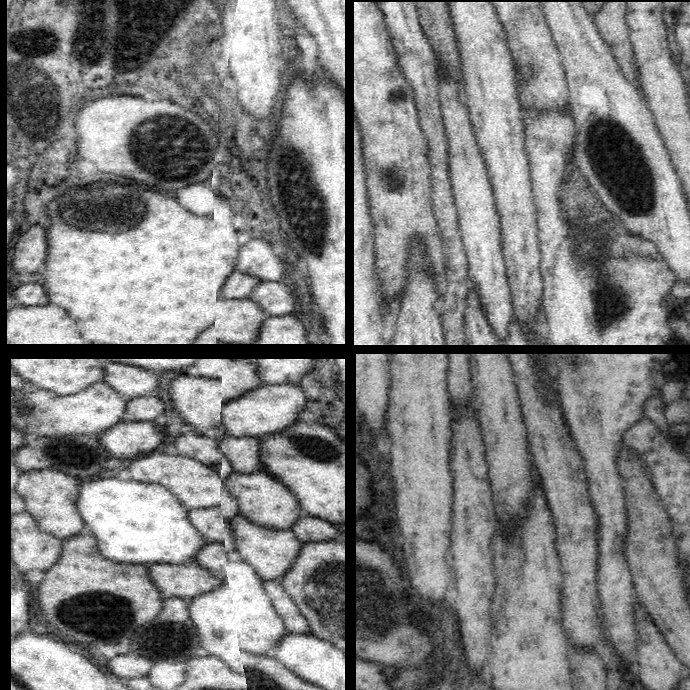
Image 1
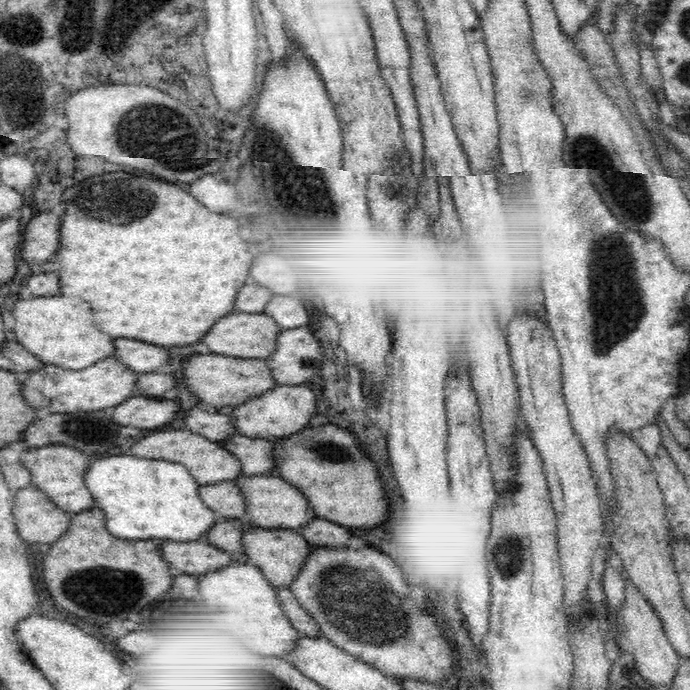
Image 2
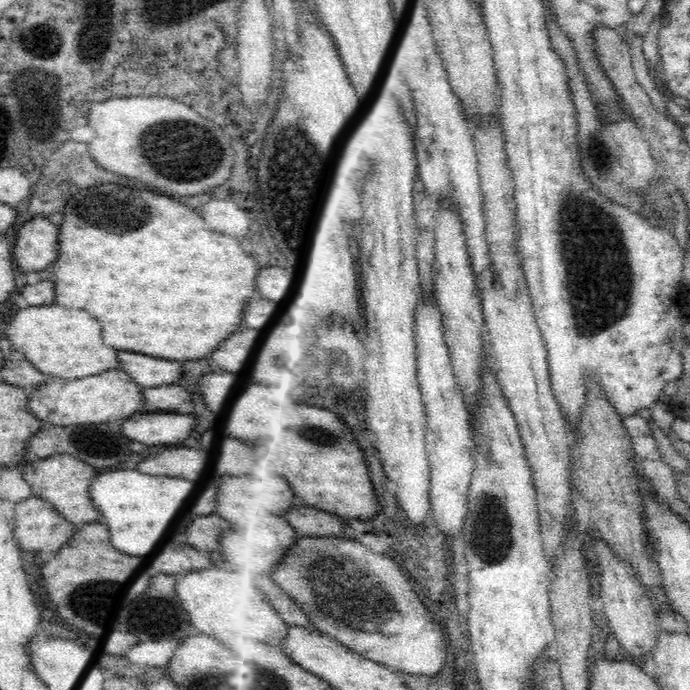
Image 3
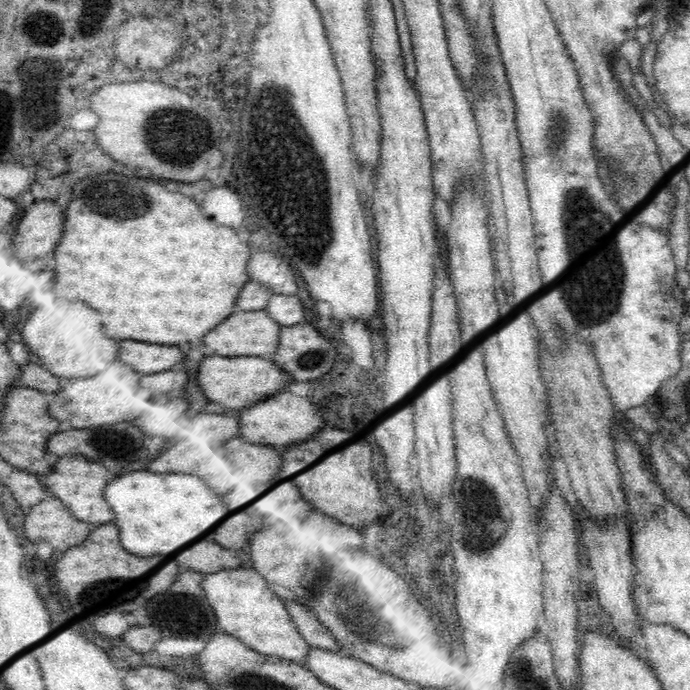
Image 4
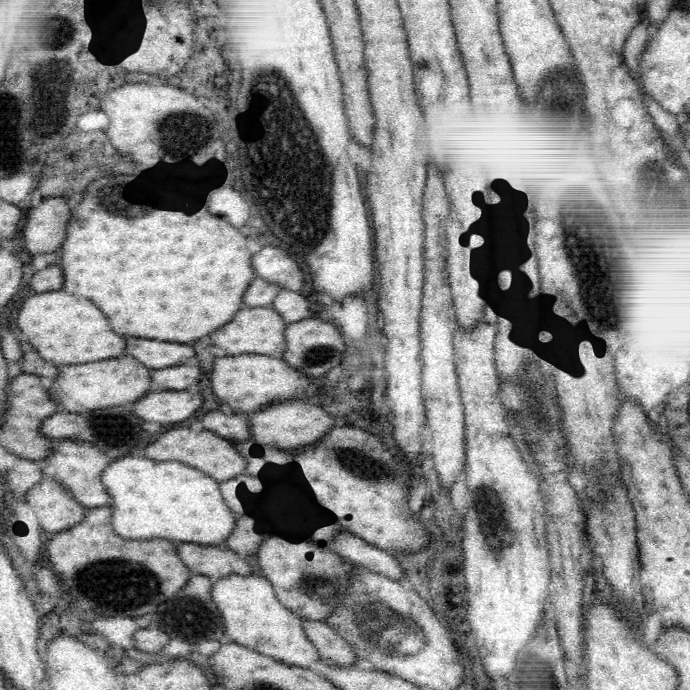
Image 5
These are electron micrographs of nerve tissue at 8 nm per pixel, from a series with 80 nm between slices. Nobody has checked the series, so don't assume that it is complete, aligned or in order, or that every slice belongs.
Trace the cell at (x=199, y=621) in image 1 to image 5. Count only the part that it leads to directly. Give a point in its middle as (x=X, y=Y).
(x=252, y=616)

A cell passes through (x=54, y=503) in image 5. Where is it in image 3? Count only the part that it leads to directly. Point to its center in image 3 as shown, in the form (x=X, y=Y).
(x=37, y=528)

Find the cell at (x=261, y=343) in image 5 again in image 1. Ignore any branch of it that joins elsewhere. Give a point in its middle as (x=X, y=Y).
(x=235, y=321)

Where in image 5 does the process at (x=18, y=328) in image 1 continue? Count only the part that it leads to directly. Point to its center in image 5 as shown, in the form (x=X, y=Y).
(x=65, y=330)

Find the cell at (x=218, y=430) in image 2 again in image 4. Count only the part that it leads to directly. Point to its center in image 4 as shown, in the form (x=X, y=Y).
(x=216, y=427)

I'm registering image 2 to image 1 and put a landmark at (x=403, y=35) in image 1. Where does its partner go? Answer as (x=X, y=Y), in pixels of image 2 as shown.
(x=382, y=44)

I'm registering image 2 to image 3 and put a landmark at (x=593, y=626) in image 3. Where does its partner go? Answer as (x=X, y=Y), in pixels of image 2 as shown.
(x=608, y=639)

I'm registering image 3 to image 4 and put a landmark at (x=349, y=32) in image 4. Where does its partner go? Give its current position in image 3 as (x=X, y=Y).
(x=368, y=51)

